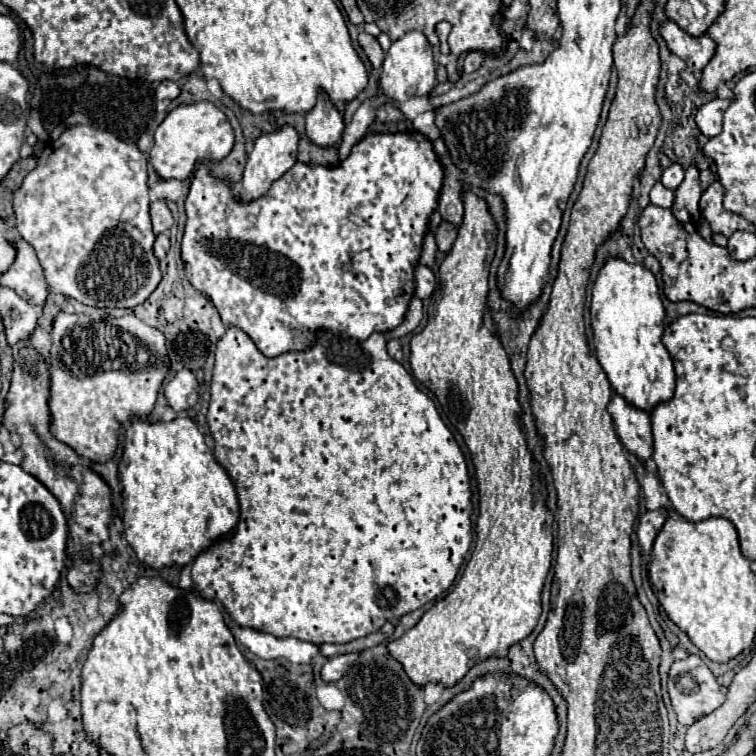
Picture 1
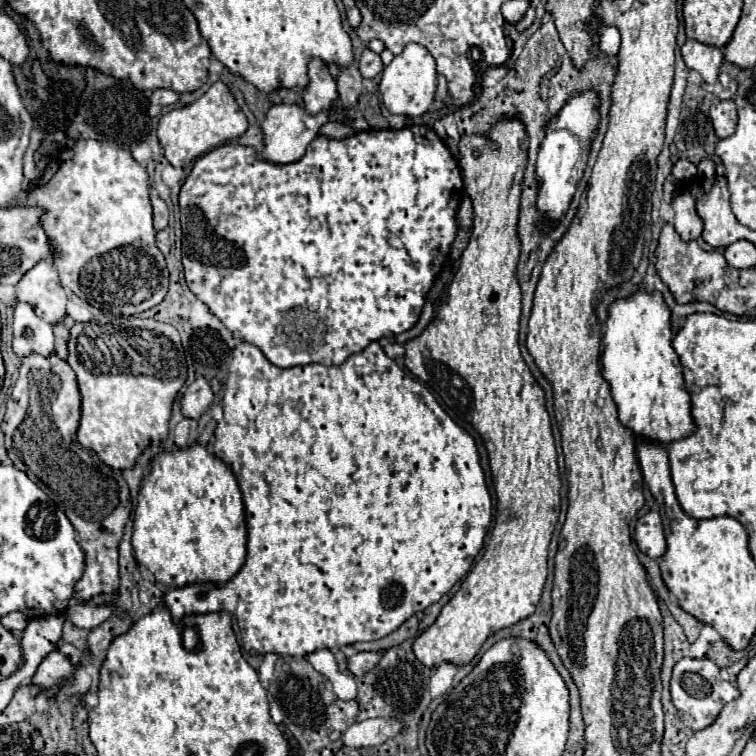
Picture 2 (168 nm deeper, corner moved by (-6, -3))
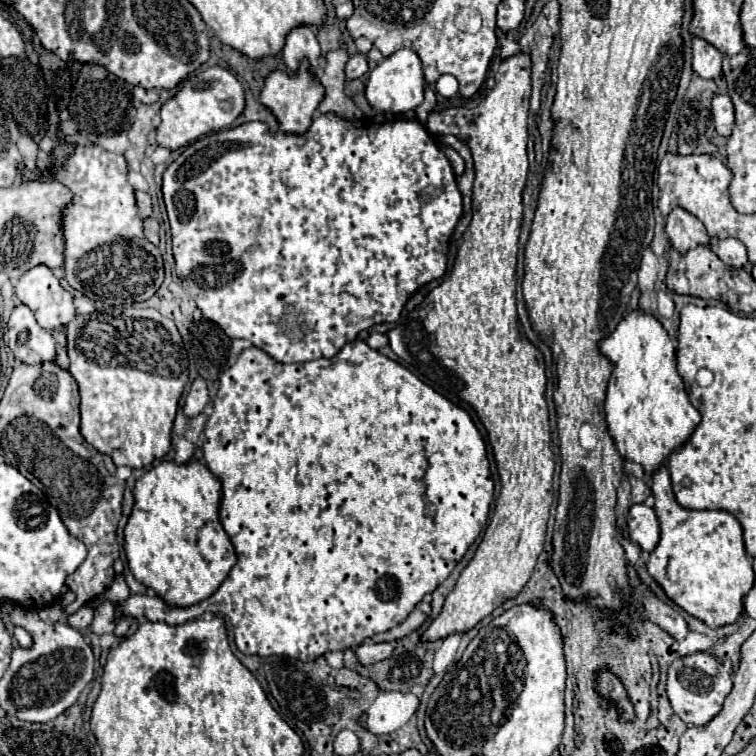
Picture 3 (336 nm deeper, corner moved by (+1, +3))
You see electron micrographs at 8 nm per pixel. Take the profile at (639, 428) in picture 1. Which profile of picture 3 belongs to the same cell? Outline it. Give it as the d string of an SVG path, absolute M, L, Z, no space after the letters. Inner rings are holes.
M665 464L651 474L651 490L655 496L653 508L661 524L661 540L649 556L647 570L677 606L681 606L687 614L703 620L709 628L735 624L743 612L743 598L753 588L755 580L751 558L745 552L741 524L735 520L733 514L725 510L687 510L679 506L671 490L669 470Z

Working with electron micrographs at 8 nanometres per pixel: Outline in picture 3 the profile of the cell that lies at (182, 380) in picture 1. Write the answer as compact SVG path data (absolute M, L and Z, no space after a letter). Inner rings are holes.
M199 376L199 378L195 378L195 382L193 382L193 386L191 386L191 390L189 390L187 398L185 398L183 414L189 416L189 418L197 416L197 414L203 412L207 402L209 402L209 390L207 390L205 380Z

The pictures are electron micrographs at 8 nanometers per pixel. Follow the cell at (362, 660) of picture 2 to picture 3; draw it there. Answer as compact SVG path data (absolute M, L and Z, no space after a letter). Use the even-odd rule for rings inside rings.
M381 642L381 644L361 644L355 648L355 656L357 660L363 664L363 666L371 666L371 664L377 664L385 658L389 658L389 654L393 652L393 646L389 642Z

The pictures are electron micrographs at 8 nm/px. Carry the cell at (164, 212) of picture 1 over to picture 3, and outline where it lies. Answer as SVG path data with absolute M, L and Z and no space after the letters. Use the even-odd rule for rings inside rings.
M135 192L135 198L137 198L137 206L139 206L139 214L141 218L149 218L151 212L153 212L153 200L147 192Z

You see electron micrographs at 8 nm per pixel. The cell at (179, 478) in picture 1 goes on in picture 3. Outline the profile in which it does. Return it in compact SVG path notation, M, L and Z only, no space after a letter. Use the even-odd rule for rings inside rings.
M161 462L135 482L135 504L125 526L125 554L131 574L171 606L193 606L209 598L237 562L221 524L221 482L201 462Z

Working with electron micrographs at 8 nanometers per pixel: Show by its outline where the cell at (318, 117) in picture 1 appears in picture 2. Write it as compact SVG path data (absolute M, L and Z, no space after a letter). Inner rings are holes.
M310 60L308 62L308 88L302 90L304 106L310 114L318 114L322 110L330 110L338 102L336 82L330 74L328 64L322 60Z

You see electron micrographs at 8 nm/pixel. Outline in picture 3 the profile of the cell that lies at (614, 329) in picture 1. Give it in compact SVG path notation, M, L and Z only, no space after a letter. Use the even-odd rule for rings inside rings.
M639 308L625 314L617 328L599 340L599 354L613 364L605 400L609 434L619 454L641 464L645 474L651 476L701 422L675 368L675 346L661 322L651 312Z

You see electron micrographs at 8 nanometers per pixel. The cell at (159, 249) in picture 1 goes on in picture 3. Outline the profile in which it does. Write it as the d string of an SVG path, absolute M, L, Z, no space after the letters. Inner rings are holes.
M151 216L151 218L145 220L143 228L145 228L145 236L147 236L147 240L153 242L155 246L159 246L159 222Z

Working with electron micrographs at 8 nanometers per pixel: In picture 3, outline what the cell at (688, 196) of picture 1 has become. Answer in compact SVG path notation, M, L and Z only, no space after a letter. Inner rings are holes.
M673 208L671 214L667 216L667 236L669 242L675 250L679 250L681 254L685 254L687 250L691 250L697 244L707 244L709 236L705 234L705 226L699 218L695 218L693 214L689 214L683 208Z

